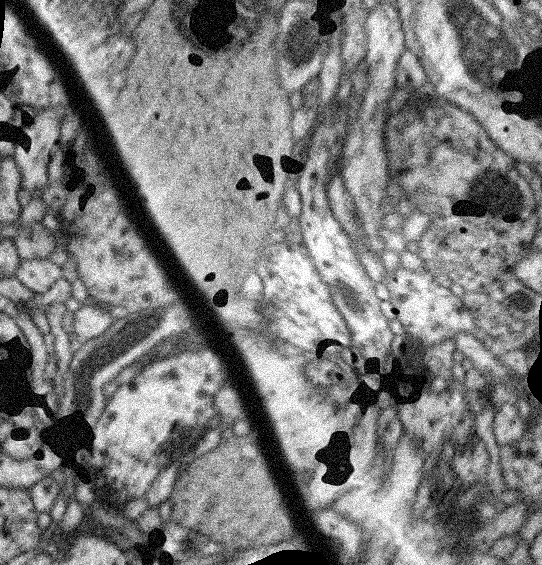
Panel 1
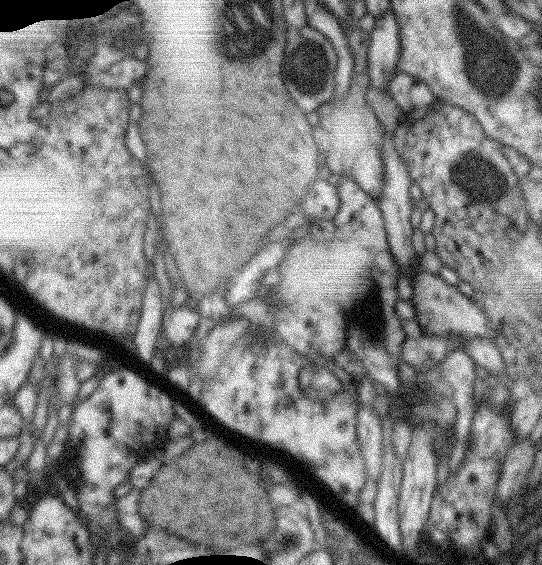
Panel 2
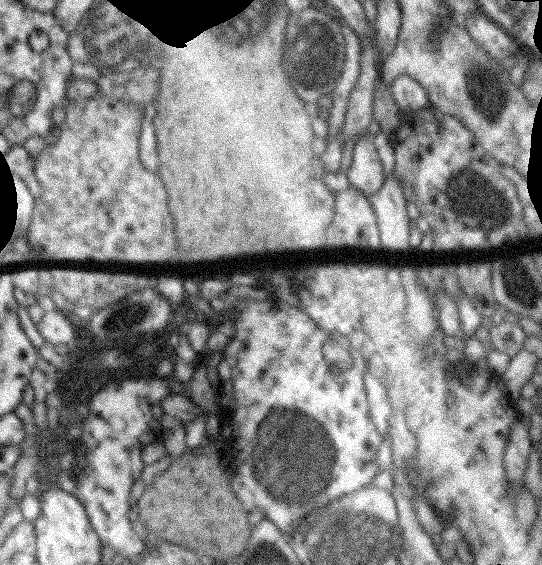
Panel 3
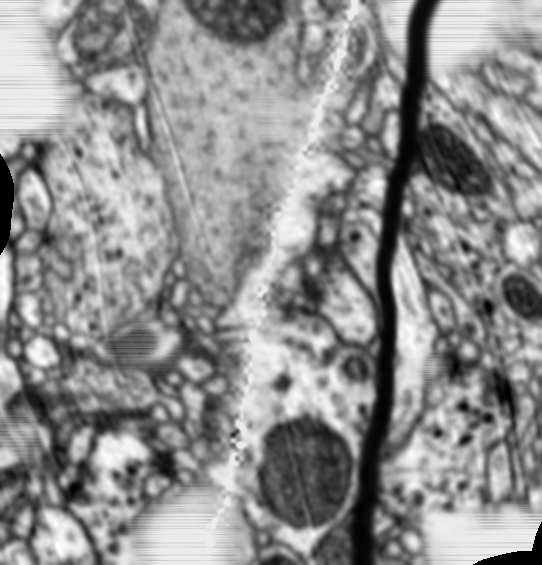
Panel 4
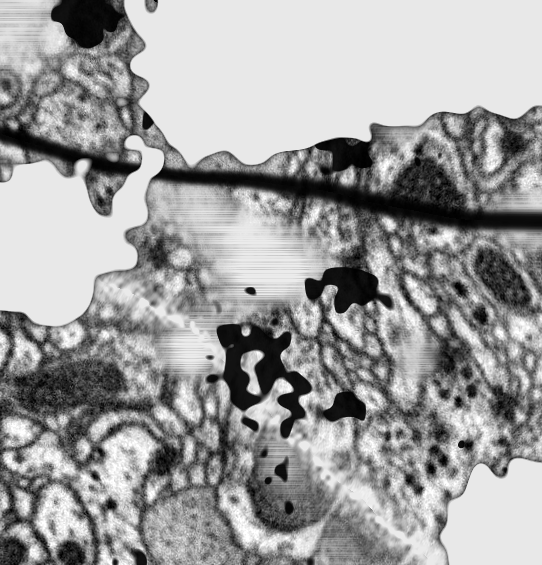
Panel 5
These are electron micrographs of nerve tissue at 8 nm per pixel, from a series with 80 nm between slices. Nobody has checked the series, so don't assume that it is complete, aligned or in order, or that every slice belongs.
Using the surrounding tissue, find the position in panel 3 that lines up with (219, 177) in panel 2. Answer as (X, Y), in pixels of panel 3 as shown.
(234, 210)

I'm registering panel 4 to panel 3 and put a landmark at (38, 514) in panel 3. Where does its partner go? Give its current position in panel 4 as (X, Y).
(45, 531)

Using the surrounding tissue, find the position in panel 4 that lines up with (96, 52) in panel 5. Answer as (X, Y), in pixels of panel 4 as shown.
(105, 61)

